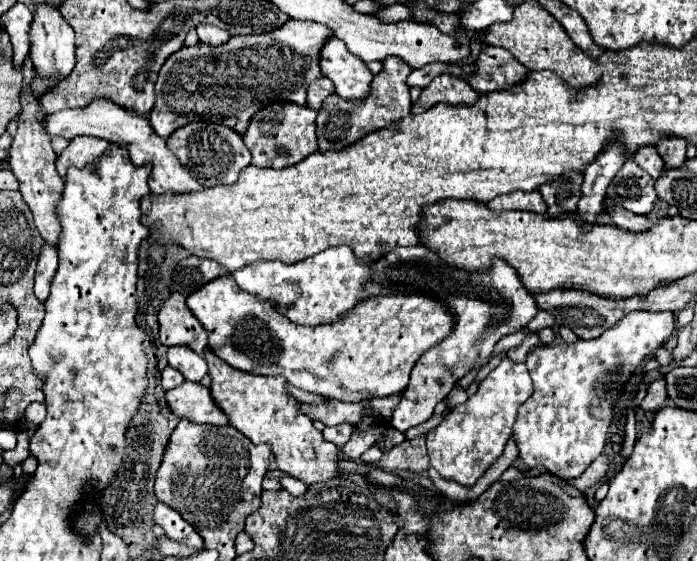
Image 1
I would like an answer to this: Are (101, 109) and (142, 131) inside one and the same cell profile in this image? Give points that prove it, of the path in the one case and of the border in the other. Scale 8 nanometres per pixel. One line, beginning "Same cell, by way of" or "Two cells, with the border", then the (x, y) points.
Same cell, by way of (129, 127)

